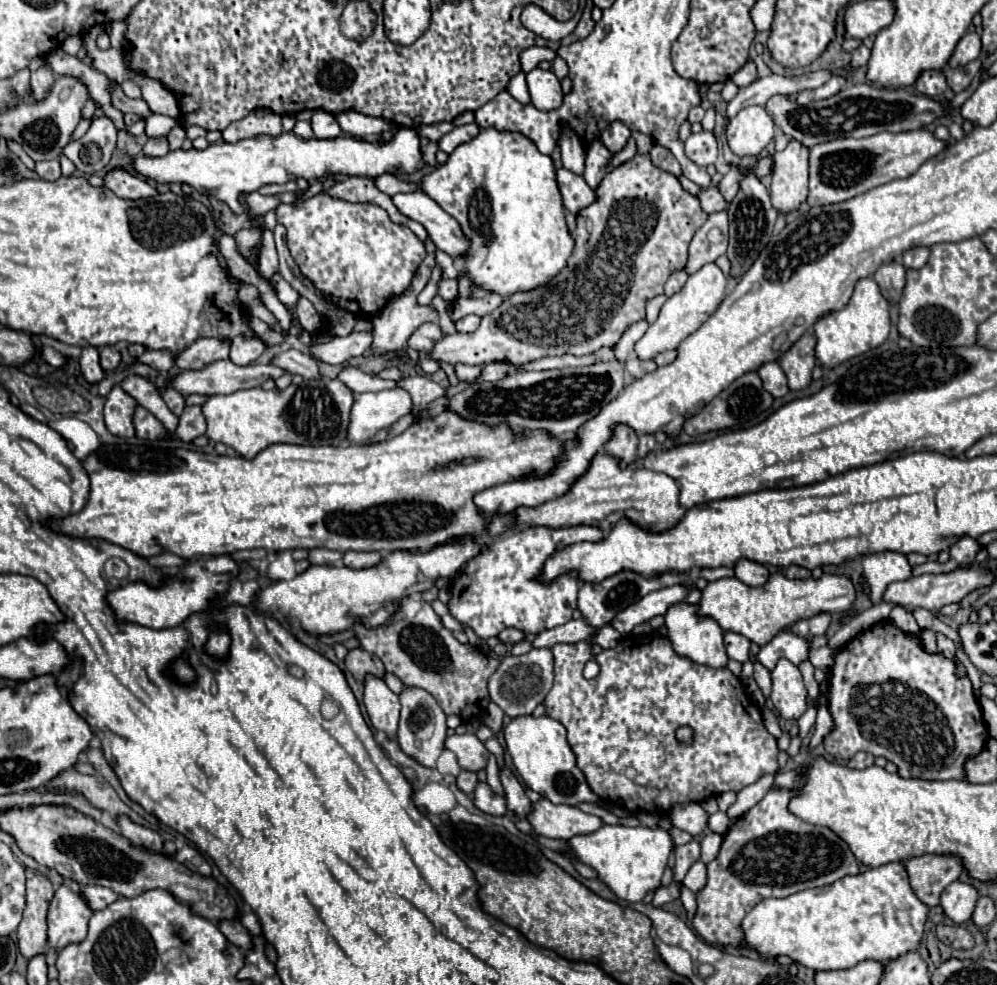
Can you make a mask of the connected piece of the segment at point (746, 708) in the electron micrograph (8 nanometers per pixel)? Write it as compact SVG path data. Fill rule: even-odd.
M649 634L649 636L625 636L621 638L621 642L611 648L611 650L603 650L599 656L591 654L591 644L589 642L577 642L577 644L557 644L551 648L553 658L555 658L555 684L549 690L547 698L545 698L545 708L547 708L547 716L559 720L565 728L567 728L567 740L571 750L577 756L577 766L581 768L581 772L587 778L589 788L593 790L593 794L597 794L603 802L607 804L615 804L621 806L627 812L637 812L637 810L649 810L655 814L667 814L673 806L677 804L685 804L685 802L703 802L705 798L711 796L719 796L723 792L739 792L741 788L755 784L761 776L765 774L775 774L777 772L777 740L767 732L765 724L763 724L763 714L761 708L747 696L743 684L739 678L735 678L727 668L725 670L715 670L709 666L697 666L695 662L689 662L689 658L681 658L673 652L673 646L669 642L667 636L659 636L659 634ZM589 660L597 660L601 672L597 678L593 680L585 680L583 678L583 666ZM681 726L689 726L693 730L693 740L691 742L679 742L675 732Z

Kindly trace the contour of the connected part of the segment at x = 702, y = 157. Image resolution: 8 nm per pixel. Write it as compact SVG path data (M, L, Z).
M701 130L699 134L691 134L685 140L685 154L699 166L709 166L717 160L717 140L713 132Z

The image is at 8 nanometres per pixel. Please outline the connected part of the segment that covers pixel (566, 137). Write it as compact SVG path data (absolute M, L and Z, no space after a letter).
M565 128L559 138L561 148L561 160L567 170L573 170L575 174L583 174L585 168L585 146L579 140L579 136L573 132L573 128Z

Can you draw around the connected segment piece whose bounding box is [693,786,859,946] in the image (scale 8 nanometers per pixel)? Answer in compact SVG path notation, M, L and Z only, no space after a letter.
M771 788L761 802L757 802L749 812L745 812L727 832L719 856L707 864L707 886L697 892L697 914L693 918L693 928L699 936L713 946L737 946L743 942L745 932L741 928L743 918L765 898L787 898L791 894L819 888L841 880L843 876L855 876L859 872L859 862L855 860L849 846L829 828L803 822L789 812L791 798L799 796L801 788Z

